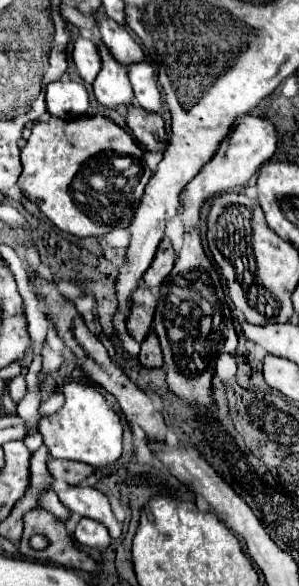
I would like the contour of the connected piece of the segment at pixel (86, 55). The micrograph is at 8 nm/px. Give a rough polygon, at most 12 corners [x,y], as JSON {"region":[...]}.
{"region":[[75,37],[71,57],[81,79],[93,83],[101,69],[95,43]]}

